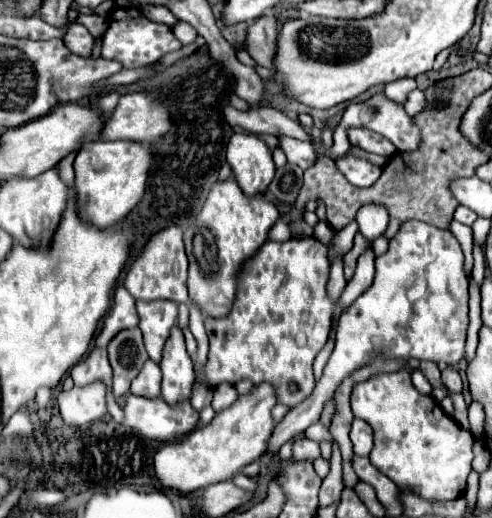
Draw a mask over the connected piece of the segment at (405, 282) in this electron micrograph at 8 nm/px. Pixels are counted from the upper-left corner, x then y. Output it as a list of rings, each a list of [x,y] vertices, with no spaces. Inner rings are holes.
[[[407,220],[389,240],[389,250],[375,260],[377,272],[373,284],[347,308],[337,326],[335,350],[323,370],[315,392],[299,406],[291,408],[273,428],[265,454],[277,452],[287,440],[319,420],[323,404],[335,394],[341,380],[367,364],[375,354],[385,358],[417,358],[445,362],[455,366],[463,356],[465,332],[469,324],[469,282],[463,274],[463,252],[457,238],[449,230]],[[377,346],[385,346],[377,352]]]

